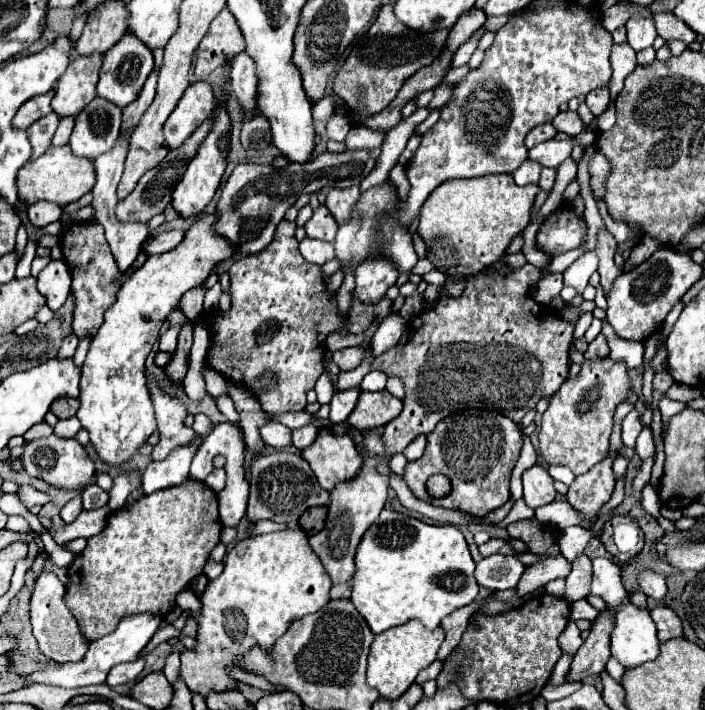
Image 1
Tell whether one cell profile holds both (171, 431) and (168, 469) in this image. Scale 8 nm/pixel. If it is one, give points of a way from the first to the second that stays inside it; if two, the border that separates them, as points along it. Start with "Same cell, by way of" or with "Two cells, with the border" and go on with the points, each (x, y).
Two cells, with the border (153, 462), (164, 461), (164, 459), (170, 456), (170, 453), (174, 452), (174, 449), (191, 445), (197, 436)

